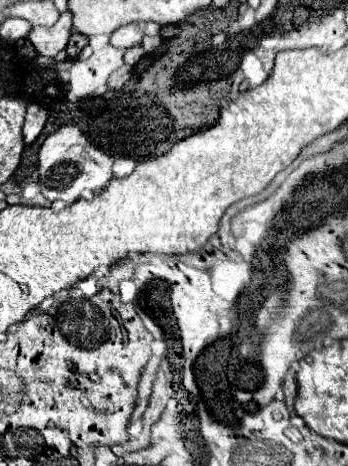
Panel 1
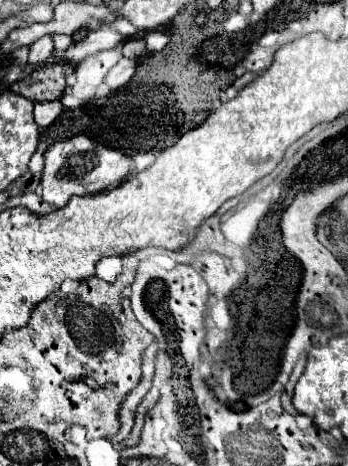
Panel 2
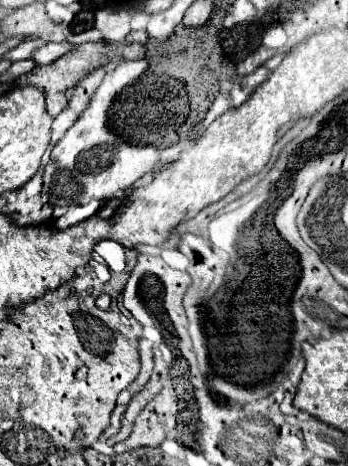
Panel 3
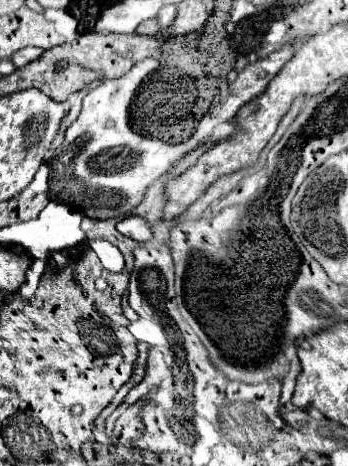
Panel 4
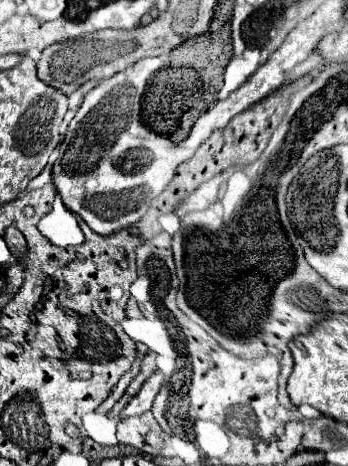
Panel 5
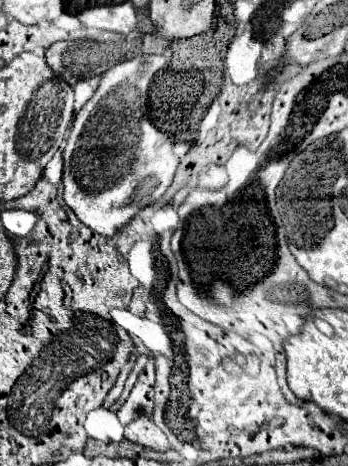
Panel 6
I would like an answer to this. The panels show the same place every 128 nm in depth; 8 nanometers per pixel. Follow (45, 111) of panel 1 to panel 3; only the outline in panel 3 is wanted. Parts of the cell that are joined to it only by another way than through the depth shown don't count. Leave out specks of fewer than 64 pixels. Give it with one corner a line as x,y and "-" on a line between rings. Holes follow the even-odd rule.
106,42
80,44
70,54
58,58
54,64
36,66
30,74
20,78
20,84
22,86
38,86
38,88
42,88
44,94
46,94
46,111
50,116
58,116
64,110
64,106
66,106
66,96
64,96
66,90
70,86
74,86
78,80
82,80
94,68
106,64
112,54
118,54
124,60
136,60
136,58
144,58
144,46
142,44
106,44

